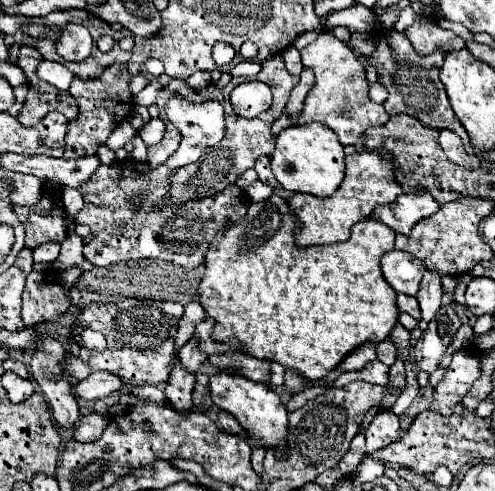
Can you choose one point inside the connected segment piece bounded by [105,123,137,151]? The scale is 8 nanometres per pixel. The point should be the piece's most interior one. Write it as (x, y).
(121, 135)

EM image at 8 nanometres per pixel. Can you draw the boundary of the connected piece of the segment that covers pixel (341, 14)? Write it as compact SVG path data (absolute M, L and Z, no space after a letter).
M353 5L343 11L335 11L327 17L327 27L333 29L337 25L347 27L351 33L373 31L373 11L363 5Z

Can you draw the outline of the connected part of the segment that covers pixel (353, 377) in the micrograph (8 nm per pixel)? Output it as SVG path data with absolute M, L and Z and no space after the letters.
M375 360L373 362L367 363L363 369L359 369L359 371L349 371L349 373L343 373L337 381L335 381L335 385L347 385L347 383L351 383L351 381L365 381L381 386L387 385L389 382L389 367L384 363Z

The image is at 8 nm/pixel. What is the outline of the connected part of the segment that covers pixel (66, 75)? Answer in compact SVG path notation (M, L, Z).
M47 59L41 61L37 75L61 91L67 91L71 87L71 81L73 81L73 73L65 65L55 63L55 61L47 61Z

